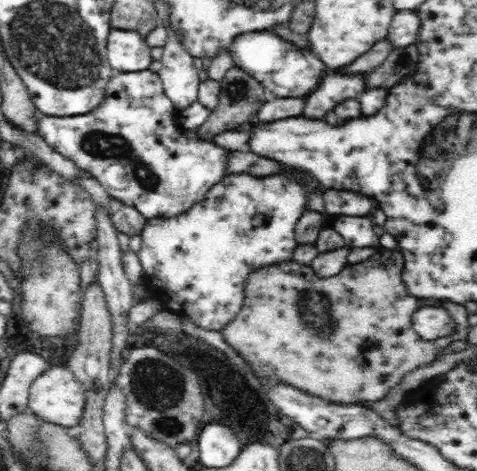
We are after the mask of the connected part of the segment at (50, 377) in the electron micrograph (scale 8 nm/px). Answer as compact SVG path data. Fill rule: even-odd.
M49 367L47 370L33 381L28 391L28 409L44 421L56 423L59 426L79 425L86 404L85 388L68 367Z

